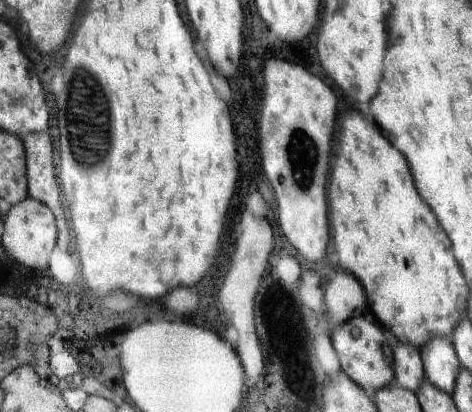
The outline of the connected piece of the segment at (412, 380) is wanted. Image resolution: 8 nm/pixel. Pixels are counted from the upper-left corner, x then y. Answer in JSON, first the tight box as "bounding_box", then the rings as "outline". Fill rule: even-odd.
{"bounding_box":[394,342,424,393],"outline":[[[398,342],[394,348],[394,379],[401,388],[416,393],[424,379],[424,368],[420,350],[412,345]]]}

